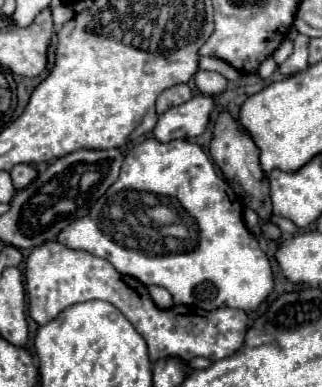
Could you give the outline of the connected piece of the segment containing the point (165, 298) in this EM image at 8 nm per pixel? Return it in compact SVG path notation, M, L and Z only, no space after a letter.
M149 287L149 295L151 295L151 299L159 305L159 307L171 307L173 305L173 297L171 297L171 293L167 291L167 289L163 289L163 287Z

